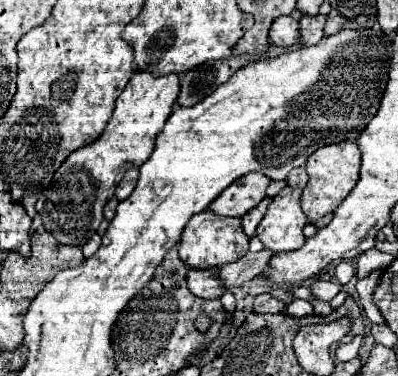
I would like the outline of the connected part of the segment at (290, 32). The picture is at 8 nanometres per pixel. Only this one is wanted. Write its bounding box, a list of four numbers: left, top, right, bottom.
[269,16,299,46]

